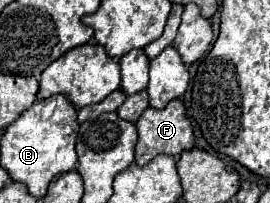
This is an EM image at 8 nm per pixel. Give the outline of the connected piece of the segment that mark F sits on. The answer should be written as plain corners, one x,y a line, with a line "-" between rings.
171,100
163,110
155,110
155,108
147,108
141,118
135,122
139,140
135,146
135,162
139,166
147,164
151,158
155,158
157,154
169,154
169,156
177,156
183,150
191,150
195,146
195,138
193,138
193,126
185,114
185,106
181,100

